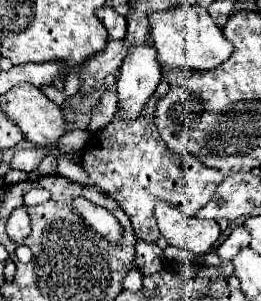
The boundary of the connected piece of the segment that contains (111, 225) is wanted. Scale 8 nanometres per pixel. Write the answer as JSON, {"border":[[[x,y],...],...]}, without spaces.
{"border":[[[83,196],[75,198],[70,204],[70,208],[73,208],[85,220],[86,224],[89,224],[101,236],[105,236],[109,242],[121,240],[121,234],[123,234],[121,224],[109,210],[91,203]]]}

